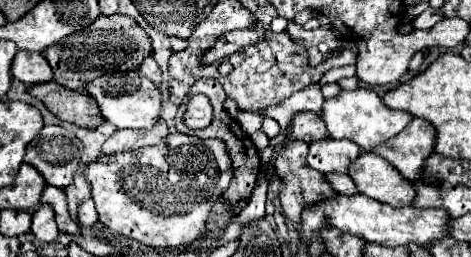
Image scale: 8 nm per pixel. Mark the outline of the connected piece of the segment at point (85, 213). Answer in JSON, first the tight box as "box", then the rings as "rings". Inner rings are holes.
{"box":[78,206,98,226],"rings":[[[80,206],[78,210],[80,210],[80,224],[82,226],[92,226],[98,220],[94,206]]]}

